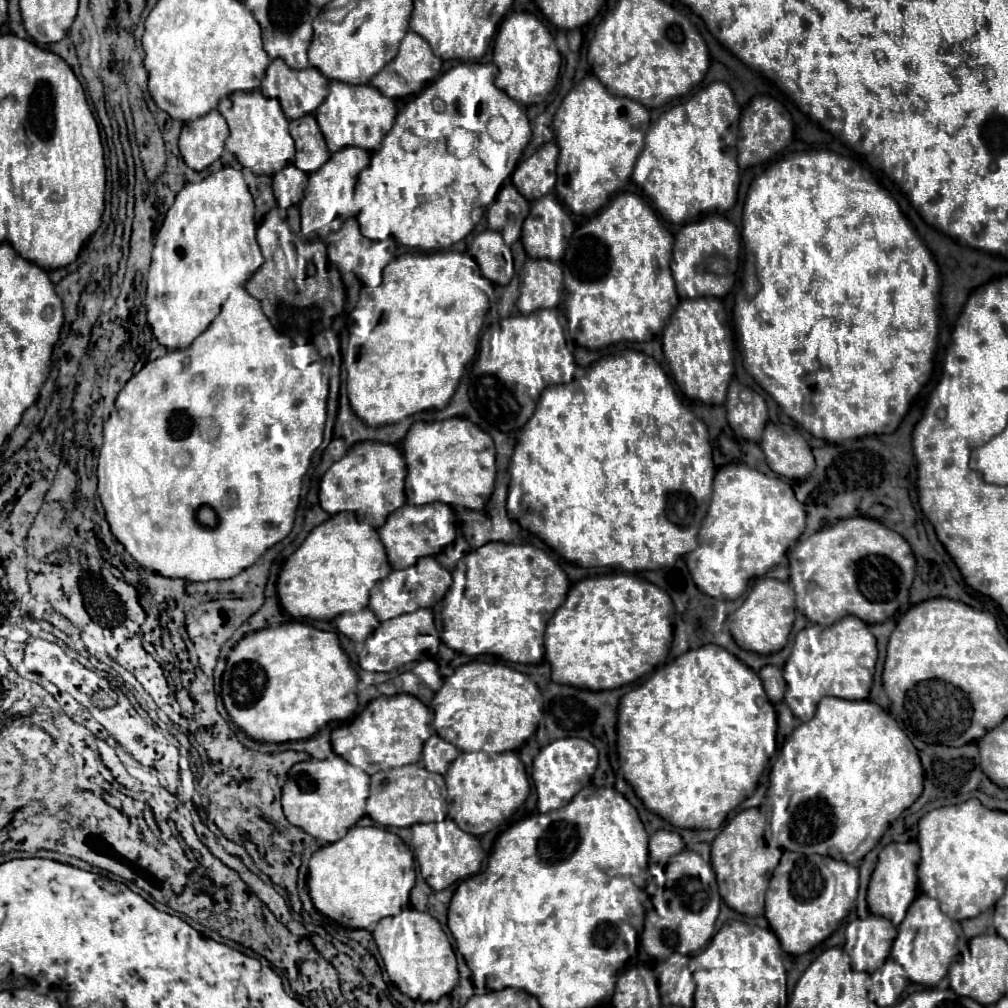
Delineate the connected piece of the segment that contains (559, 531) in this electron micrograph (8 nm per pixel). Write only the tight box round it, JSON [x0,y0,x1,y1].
[508,350,716,572]

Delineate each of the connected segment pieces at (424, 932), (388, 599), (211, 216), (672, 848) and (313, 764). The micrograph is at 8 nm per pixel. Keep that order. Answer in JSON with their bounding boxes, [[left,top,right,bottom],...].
[[374,908,456,1002],[370,556,452,620],[146,166,264,348],[648,830,684,864],[282,756,370,845]]

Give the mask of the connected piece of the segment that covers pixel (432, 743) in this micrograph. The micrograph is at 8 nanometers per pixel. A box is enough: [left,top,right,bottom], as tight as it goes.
[422,734,458,774]

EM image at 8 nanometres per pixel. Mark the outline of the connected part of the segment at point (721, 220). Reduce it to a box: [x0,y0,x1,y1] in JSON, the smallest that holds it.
[672,214,740,298]

